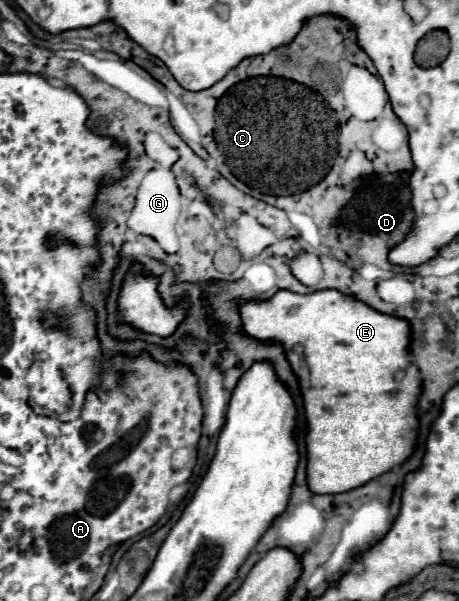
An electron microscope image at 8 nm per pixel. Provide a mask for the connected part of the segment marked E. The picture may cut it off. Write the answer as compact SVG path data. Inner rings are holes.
M277 291L269 301L247 301L241 305L241 317L243 317L243 331L255 339L263 339L263 341L279 341L283 343L287 360L289 361L295 376L304 363L311 371L311 387L302 388L300 390L305 397L305 415L307 415L307 483L309 489L313 493L347 493L351 489L357 489L365 483L369 483L371 479L391 471L393 467L401 465L403 461L407 461L417 445L417 437L419 437L419 419L417 419L417 399L421 395L421 375L417 365L411 359L411 325L407 319L395 317L395 315L385 315L379 313L375 309L371 309L367 303L355 299L355 297L347 297L339 291L315 291L309 295L297 295L293 291ZM295 346L301 346L302 354L294 350ZM397 373L403 373L401 379L397 379Z

